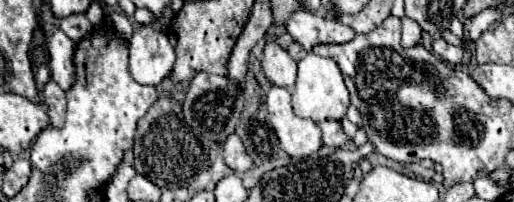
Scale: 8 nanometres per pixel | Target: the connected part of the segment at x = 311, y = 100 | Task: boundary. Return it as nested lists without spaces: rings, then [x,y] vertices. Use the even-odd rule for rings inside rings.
[[[308,54],[298,62],[298,78],[292,90],[292,108],[300,118],[310,118],[314,122],[322,120],[342,120],[350,106],[348,88],[342,80],[340,68],[332,58],[322,58],[316,54]]]

